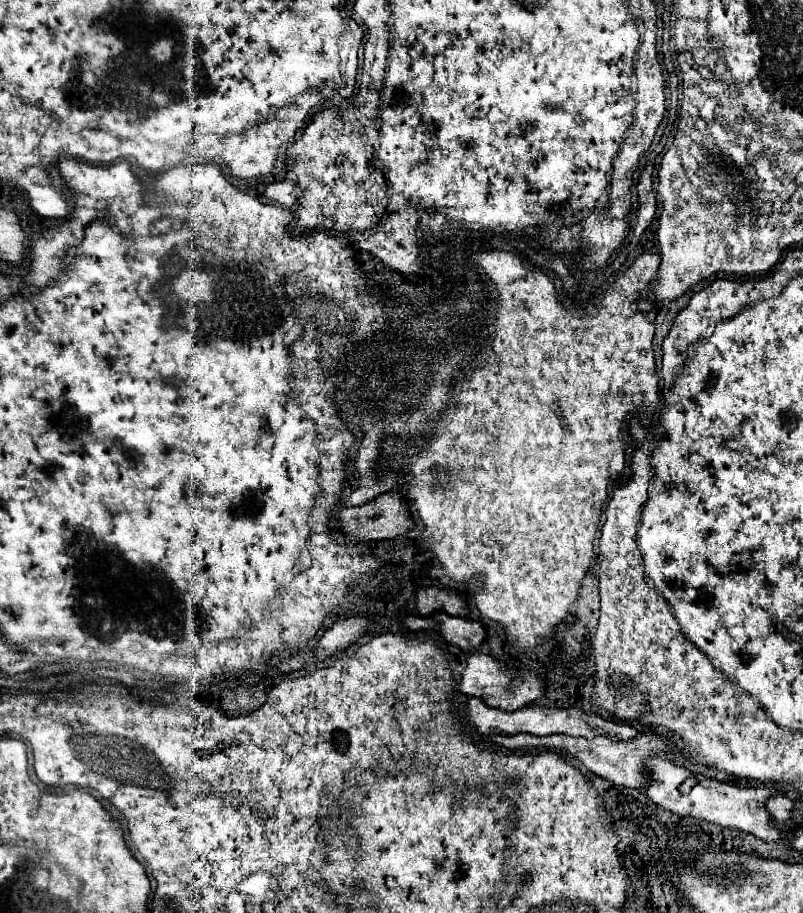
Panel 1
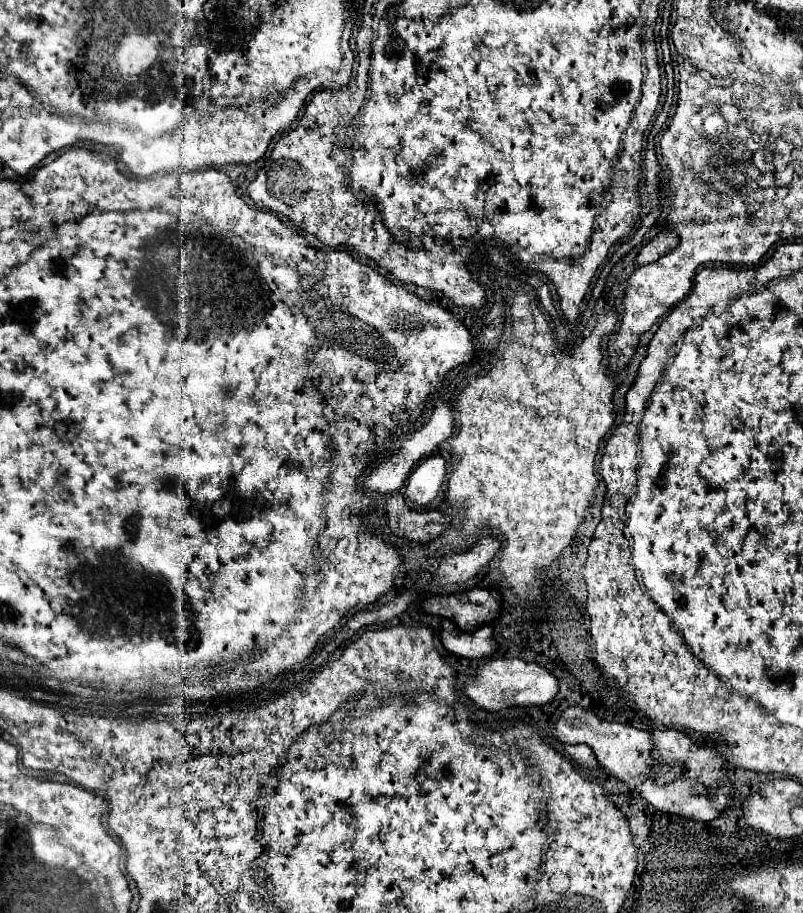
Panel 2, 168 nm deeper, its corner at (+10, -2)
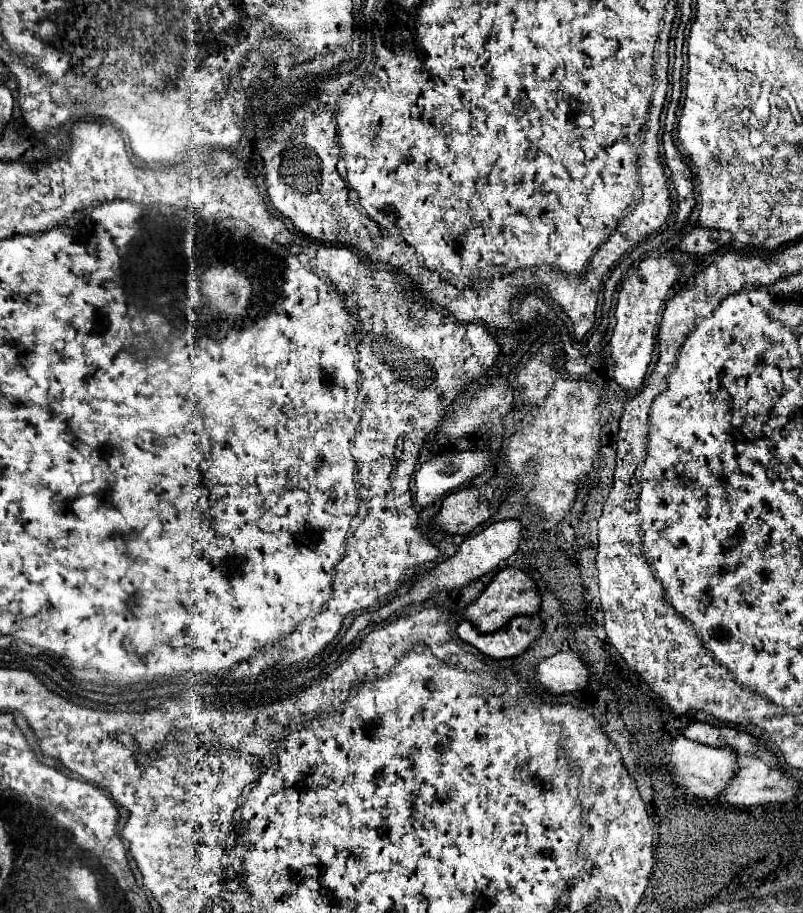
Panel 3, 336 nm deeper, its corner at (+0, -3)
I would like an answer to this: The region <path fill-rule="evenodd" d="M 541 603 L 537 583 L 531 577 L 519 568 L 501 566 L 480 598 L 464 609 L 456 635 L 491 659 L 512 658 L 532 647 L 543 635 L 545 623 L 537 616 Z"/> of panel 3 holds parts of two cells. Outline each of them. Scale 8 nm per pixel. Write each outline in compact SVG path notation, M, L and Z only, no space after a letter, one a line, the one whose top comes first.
M501 566L500 571L491 579L480 598L467 606L463 618L468 619L482 633L493 633L508 623L515 616L534 616L539 612L542 598L537 583L523 570L513 566Z
M522 615L511 618L496 632L482 633L475 624L463 618L456 628L456 635L466 645L473 646L491 659L499 660L525 652L543 635L544 628L545 623L537 615Z

